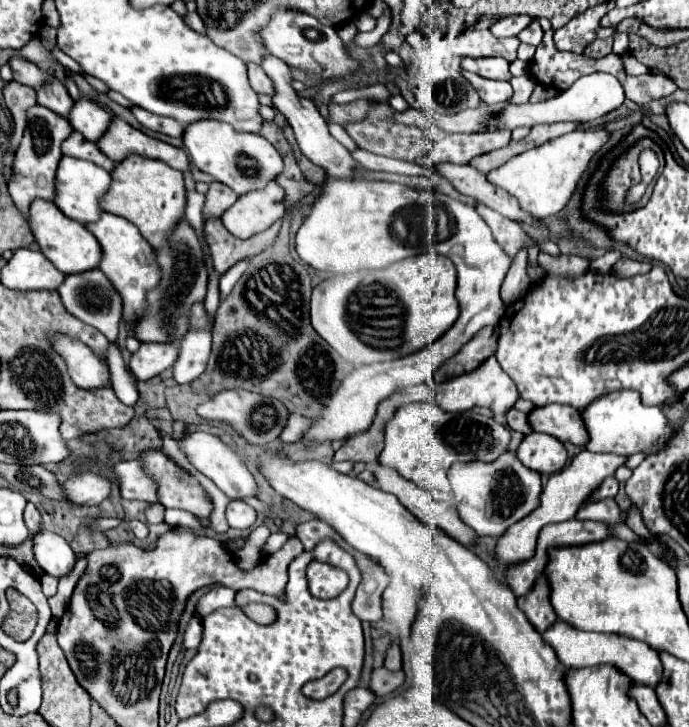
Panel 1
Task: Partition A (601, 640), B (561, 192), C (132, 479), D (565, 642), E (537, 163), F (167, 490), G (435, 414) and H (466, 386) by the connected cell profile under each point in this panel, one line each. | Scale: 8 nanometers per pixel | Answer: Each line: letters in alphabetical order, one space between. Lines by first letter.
A D
B E
C
F
G
H

